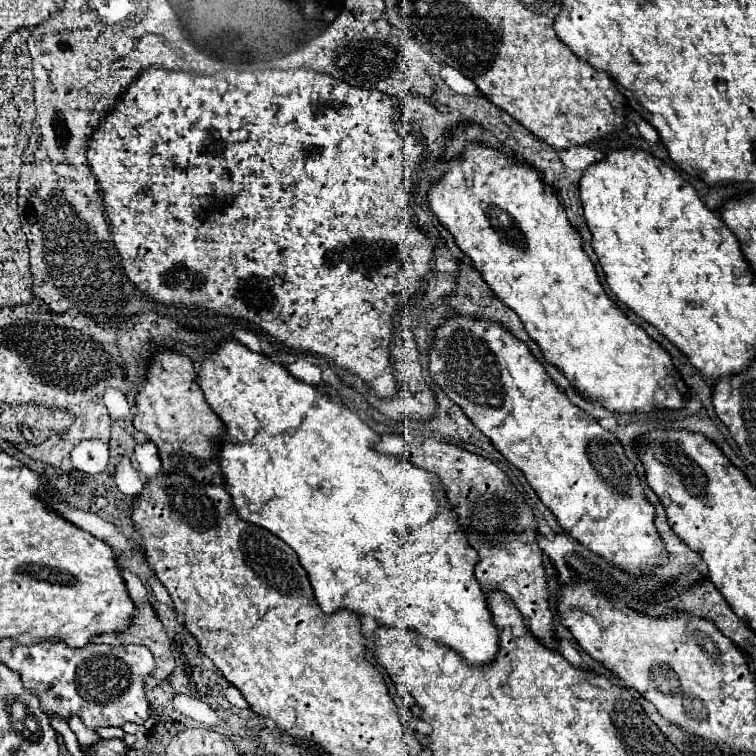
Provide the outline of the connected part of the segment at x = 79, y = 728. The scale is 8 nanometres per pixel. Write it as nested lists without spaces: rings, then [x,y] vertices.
[[[70,716],[68,724],[70,724],[72,732],[76,734],[76,738],[78,738],[78,742],[80,742],[82,746],[86,746],[86,748],[88,748],[88,746],[94,746],[94,744],[100,740],[94,730],[86,728],[86,726],[82,724],[82,720],[78,720],[78,716]]]

